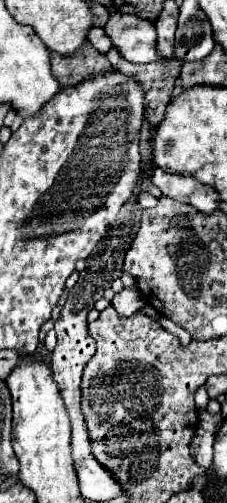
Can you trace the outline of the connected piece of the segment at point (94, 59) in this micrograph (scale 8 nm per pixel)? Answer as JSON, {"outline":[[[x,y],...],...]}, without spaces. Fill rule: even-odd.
{"outline":[[[85,42],[71,56],[61,56],[57,52],[51,52],[49,58],[51,58],[51,72],[61,86],[73,86],[75,82],[81,82],[83,78],[95,72],[111,70],[107,58],[99,50],[95,50],[89,42]]]}

